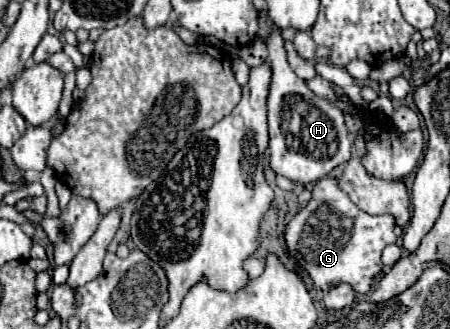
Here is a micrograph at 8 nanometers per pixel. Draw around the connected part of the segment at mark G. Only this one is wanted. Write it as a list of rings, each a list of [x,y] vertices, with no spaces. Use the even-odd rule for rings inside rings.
[[[321,178],[313,186],[313,198],[301,208],[285,228],[285,246],[297,258],[297,264],[307,270],[315,286],[323,292],[347,282],[355,292],[369,292],[373,278],[383,270],[381,252],[387,244],[397,242],[393,232],[395,218],[371,216],[359,210],[349,196],[337,186],[335,178]]]

